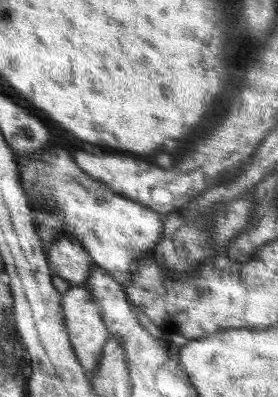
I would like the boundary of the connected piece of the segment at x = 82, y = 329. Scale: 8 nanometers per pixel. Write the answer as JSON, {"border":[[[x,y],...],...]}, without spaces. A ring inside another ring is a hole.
{"border":[[[84,285],[70,287],[62,294],[61,305],[69,336],[69,341],[78,357],[79,363],[85,370],[93,369],[101,361],[103,348],[109,339],[109,330],[102,320],[101,308]]]}

